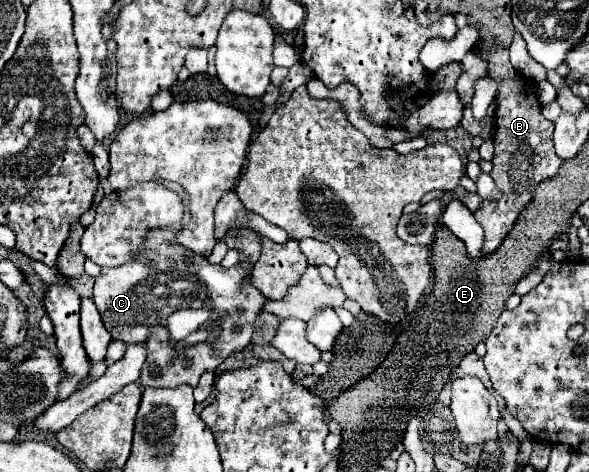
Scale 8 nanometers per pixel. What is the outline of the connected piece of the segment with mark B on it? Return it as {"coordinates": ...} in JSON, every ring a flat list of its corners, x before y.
{"coordinates":[[509,47,489,49,489,75,499,83,497,111,495,111,495,155,491,177,501,189,501,199,485,199,475,211,475,219,485,231,483,257,495,253,503,243,507,231,517,221,517,215,527,207,535,187,553,177,561,167,561,159,553,149,553,123,541,115,541,103,537,99,537,85,527,83,509,61]]}

